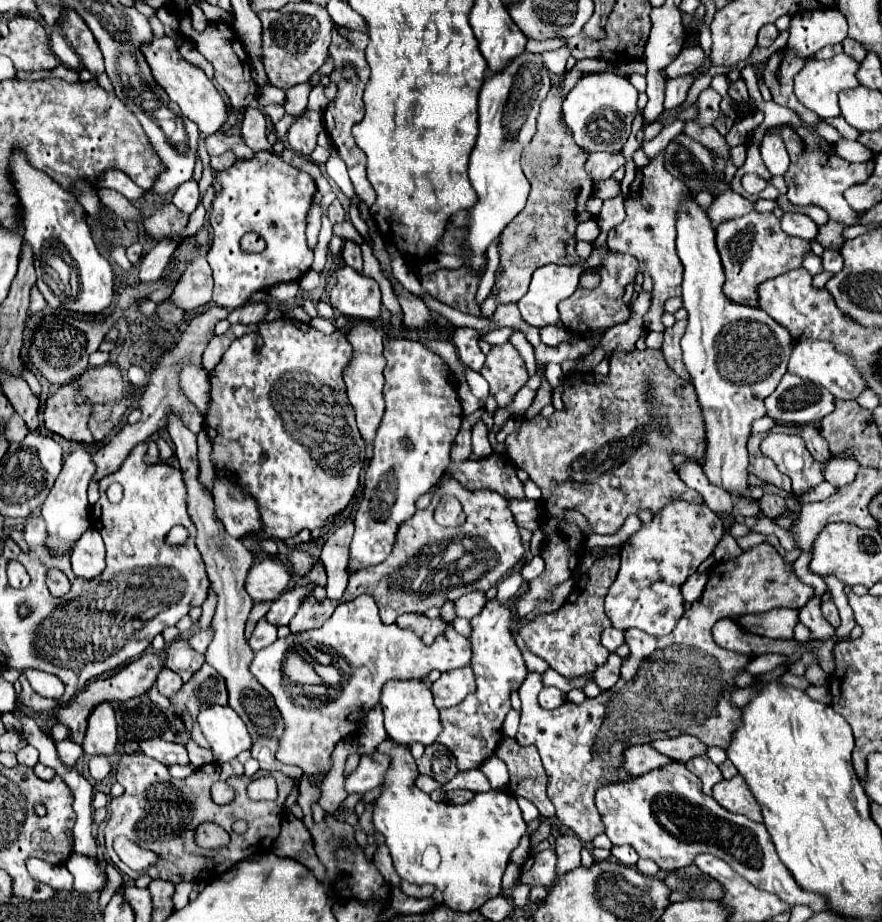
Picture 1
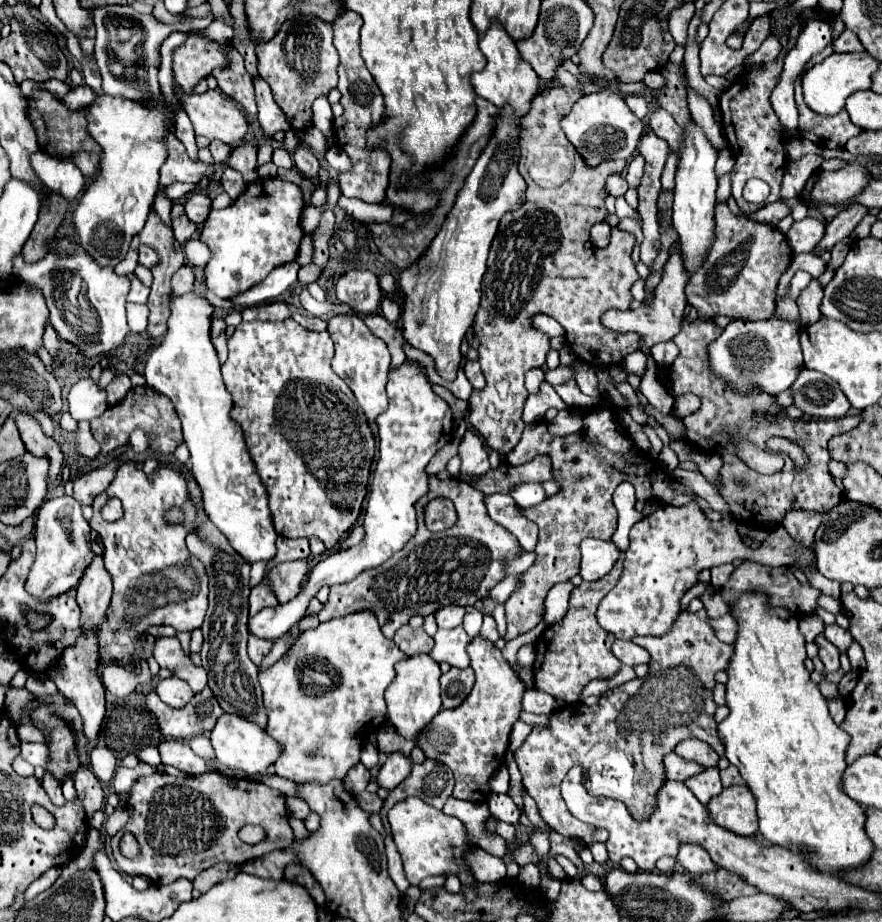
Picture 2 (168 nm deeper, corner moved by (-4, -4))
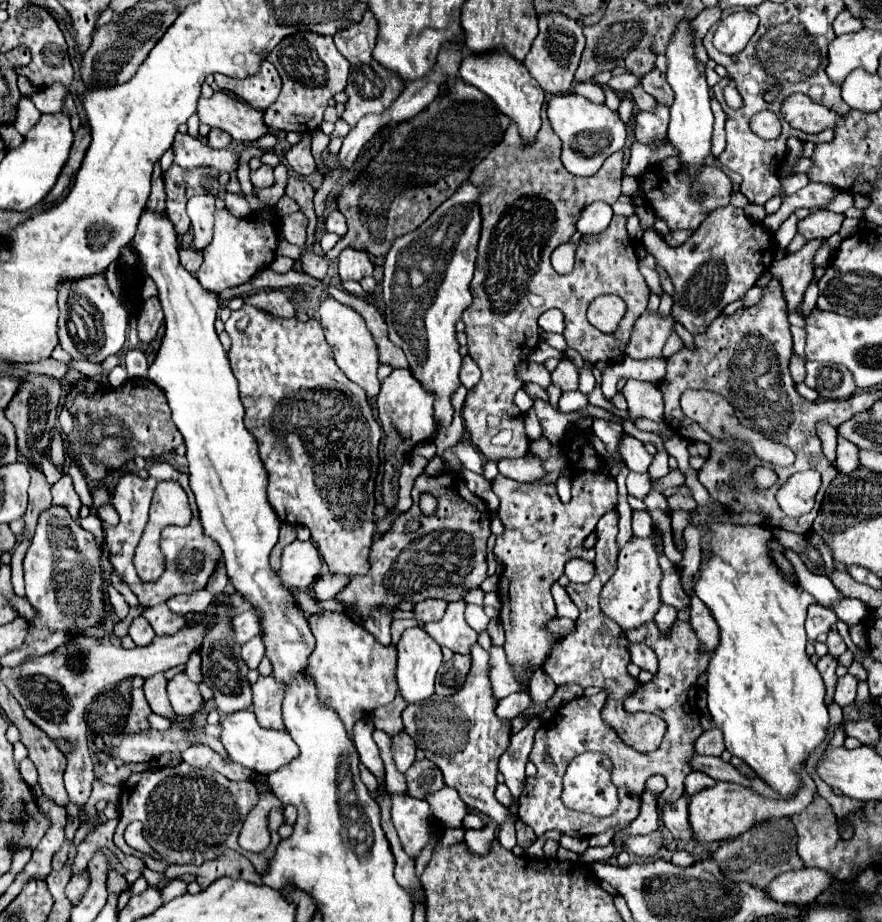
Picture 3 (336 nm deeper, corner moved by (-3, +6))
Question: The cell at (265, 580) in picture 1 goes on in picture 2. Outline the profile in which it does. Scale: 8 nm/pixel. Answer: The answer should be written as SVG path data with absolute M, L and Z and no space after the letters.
M294 560L294 562L282 562L276 564L268 574L268 584L272 592L276 594L278 602L284 604L292 600L298 590L302 588L308 574L308 562L306 560Z

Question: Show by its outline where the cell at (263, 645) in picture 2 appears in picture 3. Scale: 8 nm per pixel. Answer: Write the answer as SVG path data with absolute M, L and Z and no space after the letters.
M259 636L249 640L241 648L241 658L243 658L243 662L247 664L249 670L255 670L259 666L259 662L263 660L263 640L259 640Z

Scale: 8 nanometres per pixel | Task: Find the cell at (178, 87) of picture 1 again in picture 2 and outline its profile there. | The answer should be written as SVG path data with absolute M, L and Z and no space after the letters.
M208 90L204 94L180 94L180 98L196 134L210 140L222 140L226 144L238 144L246 134L248 122L244 112L218 90Z

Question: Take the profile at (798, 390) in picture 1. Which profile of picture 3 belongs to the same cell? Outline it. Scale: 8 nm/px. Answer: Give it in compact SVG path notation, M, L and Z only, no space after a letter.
M807 362L807 378L805 384L819 392L821 398L839 400L851 396L857 386L853 374L841 364L823 364L823 362Z

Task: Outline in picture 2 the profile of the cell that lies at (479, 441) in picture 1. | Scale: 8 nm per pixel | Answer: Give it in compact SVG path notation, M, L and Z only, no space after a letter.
M468 430L464 434L464 440L460 444L458 454L462 458L462 472L466 472L470 476L484 474L484 470L490 468L486 444L484 444L482 436L476 430Z

